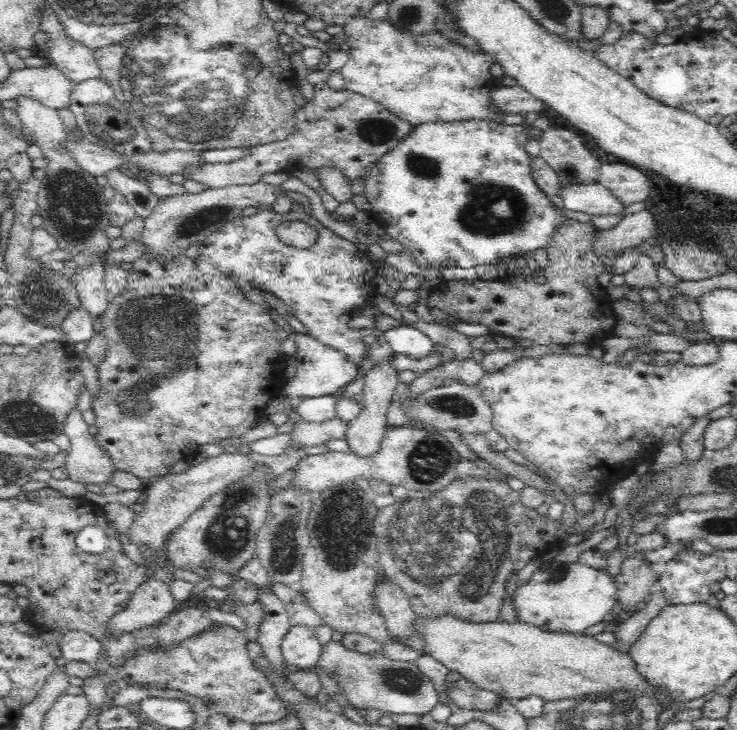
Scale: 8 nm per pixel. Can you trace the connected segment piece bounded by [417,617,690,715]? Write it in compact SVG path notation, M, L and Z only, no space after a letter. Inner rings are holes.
M456 619L431 621L426 625L417 624L419 632L425 634L425 654L434 657L443 663L449 670L462 674L462 678L478 683L478 686L494 692L505 699L521 699L527 696L538 695L546 702L554 700L576 700L576 698L589 698L604 700L610 696L625 694L633 698L645 698L653 702L660 709L660 713L686 712L686 701L678 700L670 695L670 689L664 685L652 683L642 671L636 668L636 662L628 651L622 652L596 638L585 634L562 634L560 632L544 632L526 622L494 621L484 623L460 623Z

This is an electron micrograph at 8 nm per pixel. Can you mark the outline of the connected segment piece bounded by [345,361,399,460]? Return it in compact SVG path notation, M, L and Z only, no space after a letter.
M388 361L376 365L364 375L367 378L367 388L363 392L363 400L360 402L361 412L352 421L352 426L348 428L345 440L352 454L362 460L368 460L380 452L384 434L390 429L386 422L386 413L392 402L392 394L394 394L394 390L397 390L399 382L398 371L391 367Z

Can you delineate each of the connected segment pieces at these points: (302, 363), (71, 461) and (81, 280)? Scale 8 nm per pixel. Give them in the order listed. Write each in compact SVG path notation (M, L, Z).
M298 334L292 338L298 347L293 358L296 359L296 377L289 380L283 389L283 395L288 398L312 398L328 396L340 391L346 384L350 384L361 372L355 366L343 360L341 354L329 346L308 336Z
M78 410L70 414L64 432L71 442L63 465L68 480L82 486L101 486L102 489L110 486L117 471L114 457L100 447L100 441L88 430L88 424Z
M94 264L88 269L77 269L74 285L81 300L81 307L92 320L101 320L109 305L110 294L103 285L101 264Z

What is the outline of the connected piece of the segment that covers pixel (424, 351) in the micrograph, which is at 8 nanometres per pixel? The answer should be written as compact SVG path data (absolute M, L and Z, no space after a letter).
M401 321L383 331L386 342L395 354L405 354L420 359L432 352L433 342L420 329Z

